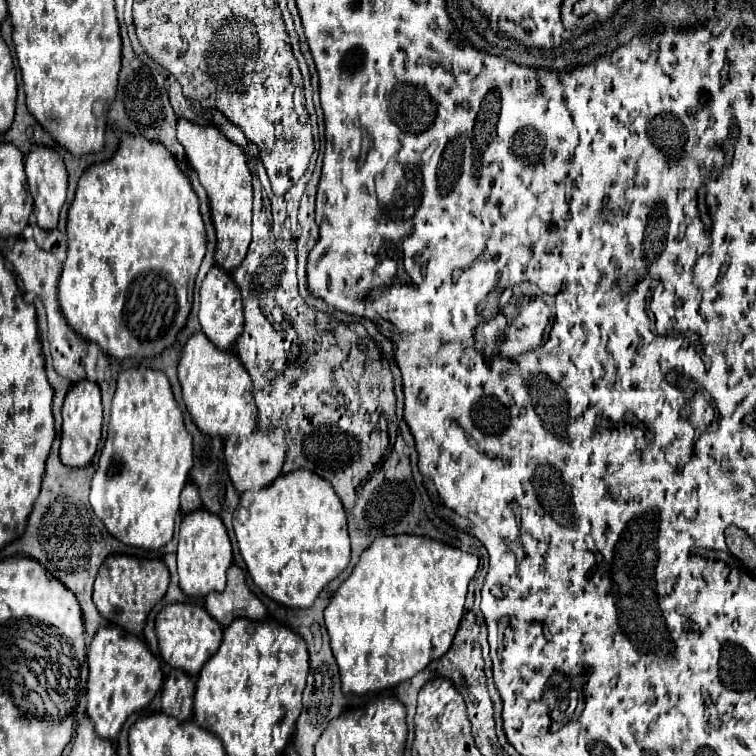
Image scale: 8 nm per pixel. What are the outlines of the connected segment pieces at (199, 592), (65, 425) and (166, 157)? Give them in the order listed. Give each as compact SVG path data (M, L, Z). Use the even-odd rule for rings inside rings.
M196 510L184 516L178 534L178 576L180 588L186 596L206 596L210 592L222 592L226 586L226 570L232 564L232 546L228 532L218 516Z
M90 380L76 382L70 392L66 394L62 406L62 444L60 444L60 460L66 466L88 466L98 452L98 444L102 438L102 400L100 400L100 386Z
M126 136L126 140L120 142L120 148L116 150L112 160L96 164L82 174L74 202L68 212L66 234L68 234L68 258L64 262L62 274L60 274L58 302L60 302L62 314L66 316L66 322L74 328L74 332L78 332L88 342L96 342L106 354L110 354L118 360L158 356L164 348L172 346L178 332L184 328L190 308L192 308L194 280L196 280L200 262L206 252L206 228L204 228L204 222L202 222L202 216L198 210L198 196L190 188L190 182L186 180L186 176L176 166L176 160L170 154L170 150L162 148L162 144L154 144L152 140L146 140L144 136Z

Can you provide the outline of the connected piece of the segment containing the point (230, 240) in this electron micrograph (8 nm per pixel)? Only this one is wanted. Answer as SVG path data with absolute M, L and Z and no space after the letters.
M184 118L178 120L178 142L184 146L188 162L208 192L212 222L218 236L214 260L220 268L232 272L242 264L252 238L252 174L246 156L242 148L228 140L218 128L200 126Z

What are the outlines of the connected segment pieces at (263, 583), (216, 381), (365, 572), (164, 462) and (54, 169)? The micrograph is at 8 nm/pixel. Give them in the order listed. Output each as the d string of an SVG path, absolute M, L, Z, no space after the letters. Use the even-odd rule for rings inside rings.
M314 472L282 474L266 488L242 494L232 522L254 584L288 608L310 608L322 588L350 562L346 512L330 484Z
M198 332L190 336L184 346L178 364L178 380L182 386L184 406L202 434L220 438L244 438L254 432L258 412L252 396L252 380L234 352L222 352L202 332Z
M384 536L370 544L348 580L334 592L324 610L332 652L340 668L342 692L364 696L392 688L424 670L432 660L446 654L464 612L468 582L476 574L478 558L460 548L424 536Z
M150 368L122 370L118 376L110 432L90 488L90 504L98 520L120 542L158 550L172 540L180 494L192 464L192 436L184 428L164 372Z
M34 146L26 156L26 178L34 198L36 224L42 230L54 230L68 192L66 168L58 152Z

